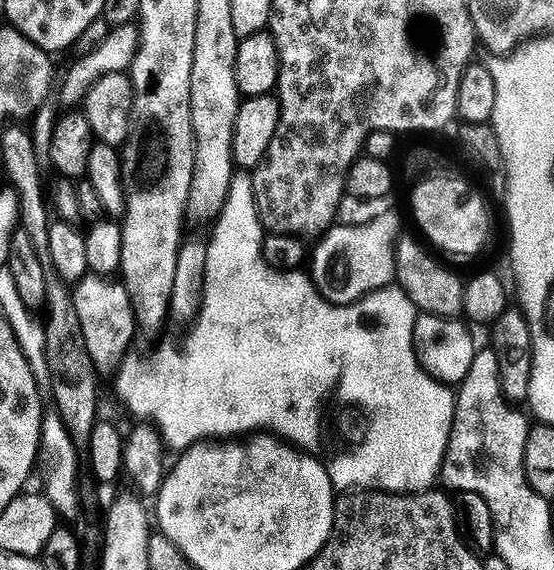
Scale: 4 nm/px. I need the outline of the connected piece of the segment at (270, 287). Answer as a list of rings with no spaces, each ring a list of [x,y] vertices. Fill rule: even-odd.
[[[250,175],[233,176],[227,201],[213,226],[215,233],[209,236],[207,246],[203,305],[199,307],[199,315],[190,325],[191,333],[184,338],[180,348],[175,344],[163,344],[148,360],[134,354],[124,356],[123,363],[114,373],[115,392],[119,395],[120,402],[139,419],[139,422],[150,422],[154,425],[162,436],[164,445],[170,451],[172,448],[175,454],[182,454],[200,442],[211,442],[216,438],[243,438],[248,434],[263,433],[277,436],[308,454],[314,454],[326,464],[329,478],[339,490],[367,490],[374,486],[385,492],[414,494],[434,489],[447,459],[447,449],[451,447],[451,431],[455,429],[457,399],[455,400],[454,394],[451,393],[454,391],[442,380],[436,380],[431,384],[435,377],[426,367],[419,372],[422,364],[415,368],[415,363],[419,360],[399,360],[399,356],[395,356],[395,344],[387,344],[387,328],[395,328],[395,324],[383,324],[383,320],[399,320],[399,340],[415,340],[417,327],[415,303],[412,301],[407,304],[410,299],[404,294],[403,289],[392,286],[380,288],[378,292],[356,300],[354,304],[331,304],[320,294],[314,280],[306,271],[284,271],[268,263],[263,256],[265,229],[259,221]]]

